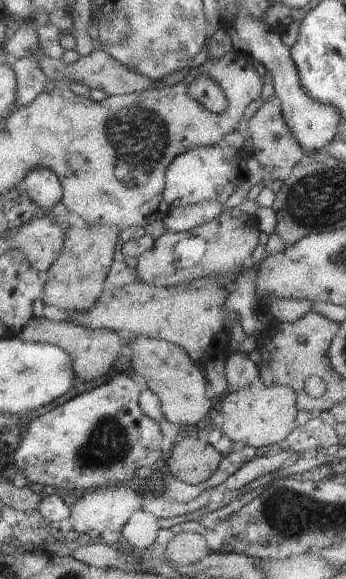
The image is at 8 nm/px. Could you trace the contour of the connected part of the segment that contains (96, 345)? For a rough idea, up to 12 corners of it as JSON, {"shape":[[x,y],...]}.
{"shape":[[34,318],[25,342],[65,349],[78,381],[107,375],[131,341],[126,333]]}

